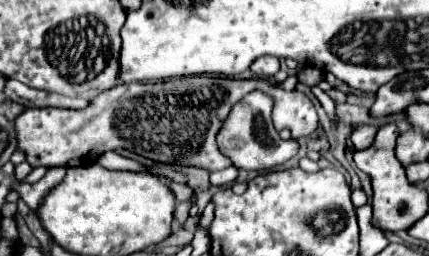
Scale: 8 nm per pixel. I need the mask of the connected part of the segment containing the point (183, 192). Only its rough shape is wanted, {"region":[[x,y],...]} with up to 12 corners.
{"region":[[164,185],[174,193],[178,201],[192,201],[192,189],[188,185]]}

